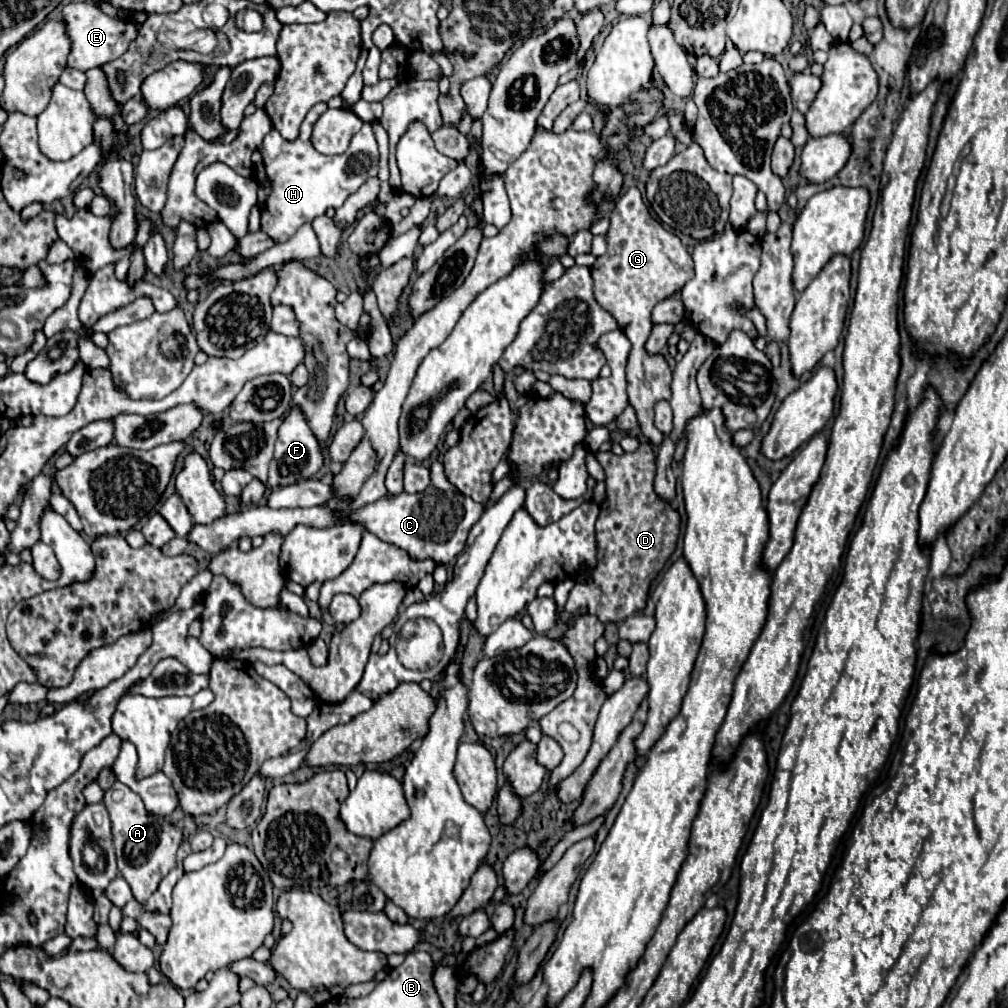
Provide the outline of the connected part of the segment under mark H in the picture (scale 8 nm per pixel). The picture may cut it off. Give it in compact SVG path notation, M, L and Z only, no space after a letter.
M326 103L314 105L304 117L300 135L294 141L284 139L276 129L272 129L262 141L260 153L264 159L266 175L272 181L272 193L262 207L260 229L274 243L288 241L298 231L298 227L324 215L328 207L338 209L348 199L348 195L352 195L368 177L378 175L378 145L370 123L362 125L342 155L322 155L312 147L312 127L326 109Z

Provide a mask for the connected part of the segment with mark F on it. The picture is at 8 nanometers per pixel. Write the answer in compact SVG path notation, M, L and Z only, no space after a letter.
M292 407L288 411L288 415L284 417L280 429L278 429L274 459L270 461L270 471L268 471L266 485L270 489L294 485L294 481L314 477L322 469L322 465L324 465L324 453L322 453L322 447L320 447L316 435L312 433L312 429L308 425L308 419L306 419L304 411L300 407Z

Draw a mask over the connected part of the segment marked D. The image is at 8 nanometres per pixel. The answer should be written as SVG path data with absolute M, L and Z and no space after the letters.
M640 441L634 453L624 455L596 453L596 459L606 473L606 499L600 505L596 521L598 565L590 573L592 579L586 583L576 581L566 603L566 613L574 615L580 609L596 615L602 623L618 623L646 607L652 581L676 549L680 515L654 491L656 455L650 443Z

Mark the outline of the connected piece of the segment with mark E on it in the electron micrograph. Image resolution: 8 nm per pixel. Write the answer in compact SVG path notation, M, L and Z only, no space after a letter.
M76 1L66 3L62 7L62 21L66 27L66 35L72 41L72 47L68 53L68 67L80 69L80 71L118 59L128 49L128 43L136 37L134 21L112 19L90 3L76 3Z

